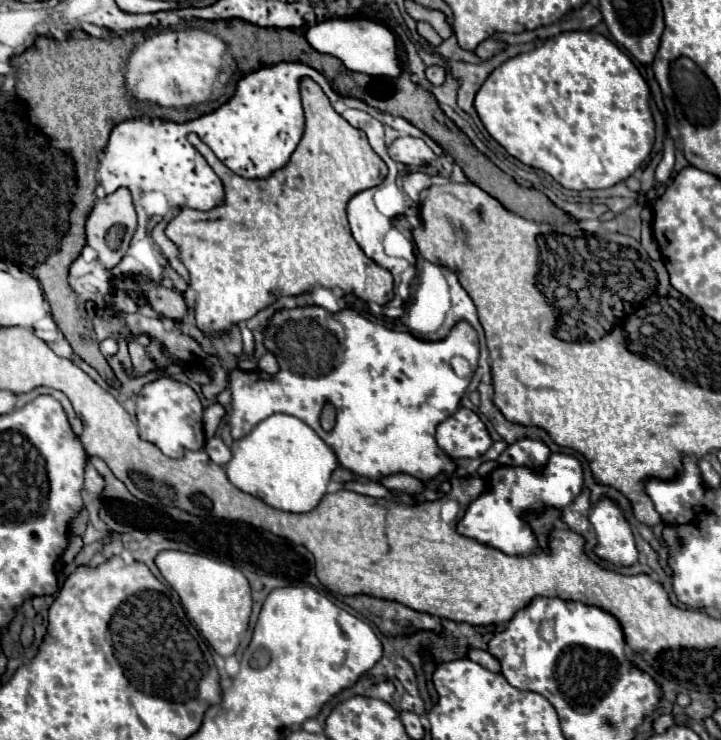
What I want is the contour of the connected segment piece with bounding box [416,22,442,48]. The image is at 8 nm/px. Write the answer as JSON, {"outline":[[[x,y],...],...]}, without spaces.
{"outline":[[[418,22],[418,24],[416,24],[416,30],[418,30],[418,34],[430,44],[430,48],[442,44],[442,38],[434,32],[434,28],[432,28],[430,24],[426,24],[426,22]]]}

